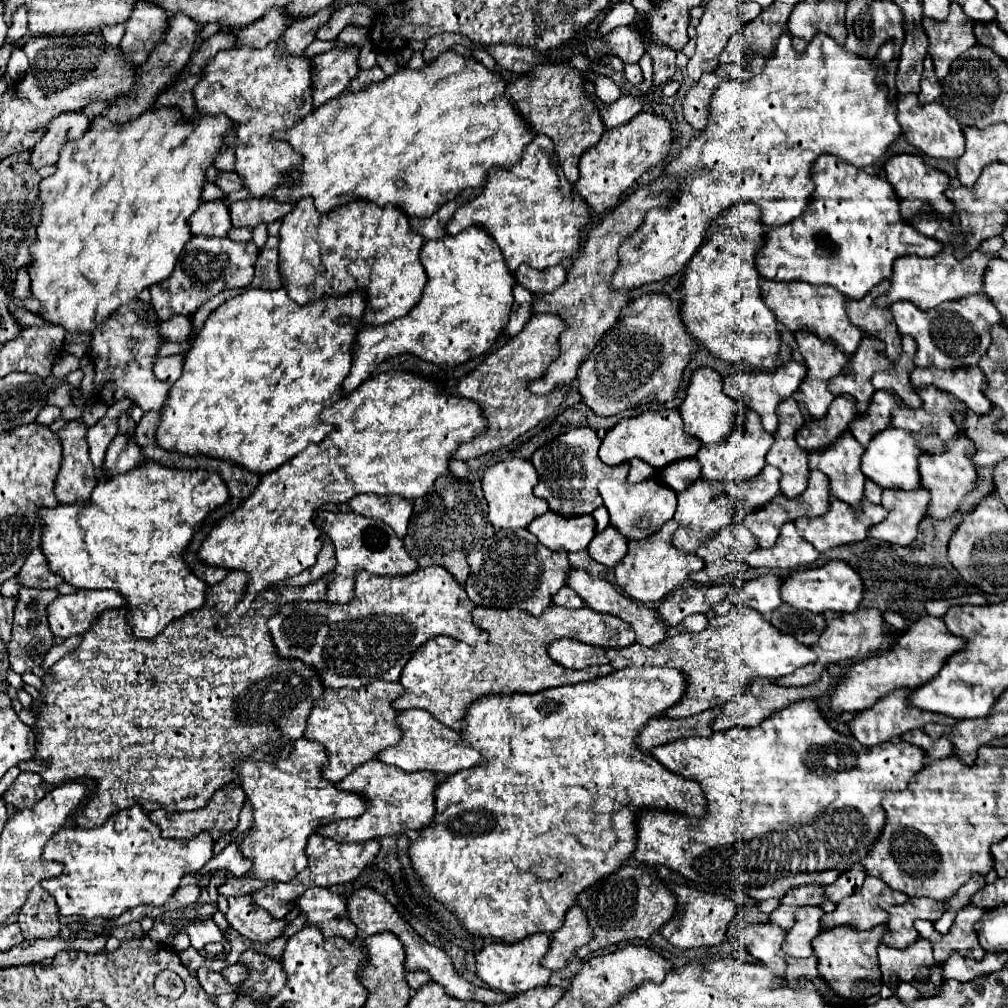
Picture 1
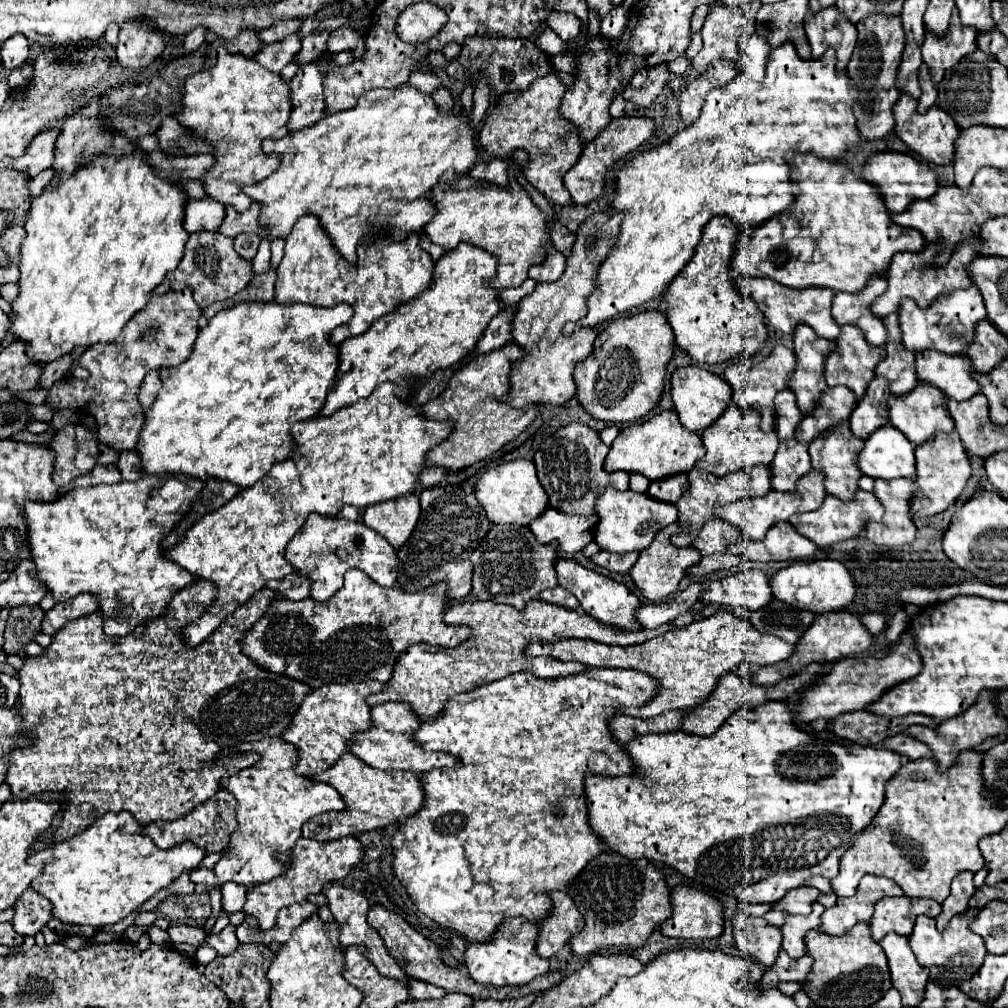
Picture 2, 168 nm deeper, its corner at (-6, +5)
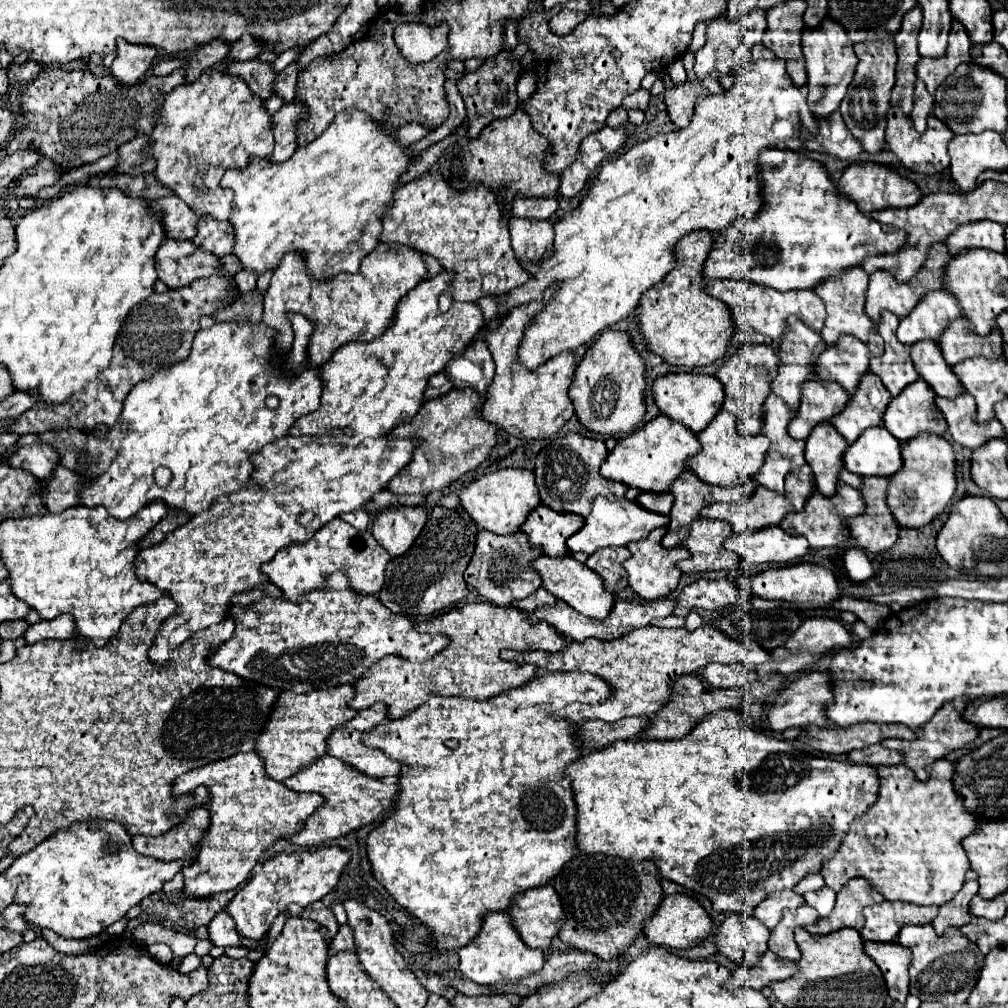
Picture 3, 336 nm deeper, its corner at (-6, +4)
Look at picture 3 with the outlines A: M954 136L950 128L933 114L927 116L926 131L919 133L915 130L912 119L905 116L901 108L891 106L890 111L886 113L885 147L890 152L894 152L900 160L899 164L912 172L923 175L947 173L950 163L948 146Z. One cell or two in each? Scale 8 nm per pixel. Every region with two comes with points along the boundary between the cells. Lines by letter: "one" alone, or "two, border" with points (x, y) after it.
A: one

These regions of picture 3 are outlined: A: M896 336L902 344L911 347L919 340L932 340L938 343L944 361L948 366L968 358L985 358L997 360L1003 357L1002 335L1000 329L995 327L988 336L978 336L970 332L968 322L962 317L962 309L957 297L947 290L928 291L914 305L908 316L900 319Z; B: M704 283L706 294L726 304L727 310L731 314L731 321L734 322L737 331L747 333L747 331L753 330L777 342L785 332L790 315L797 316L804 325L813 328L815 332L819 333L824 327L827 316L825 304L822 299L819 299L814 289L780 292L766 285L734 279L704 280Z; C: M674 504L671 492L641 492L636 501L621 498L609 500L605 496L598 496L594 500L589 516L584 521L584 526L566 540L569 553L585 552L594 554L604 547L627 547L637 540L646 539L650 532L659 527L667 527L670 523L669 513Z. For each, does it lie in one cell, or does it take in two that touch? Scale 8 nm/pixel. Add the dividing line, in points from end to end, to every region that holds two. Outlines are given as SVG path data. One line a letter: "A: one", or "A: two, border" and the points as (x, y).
A: two, border (961, 317), (952, 319), (941, 336), (935, 341)
B: one
C: two, border (634, 501), (650, 511), (668, 515)

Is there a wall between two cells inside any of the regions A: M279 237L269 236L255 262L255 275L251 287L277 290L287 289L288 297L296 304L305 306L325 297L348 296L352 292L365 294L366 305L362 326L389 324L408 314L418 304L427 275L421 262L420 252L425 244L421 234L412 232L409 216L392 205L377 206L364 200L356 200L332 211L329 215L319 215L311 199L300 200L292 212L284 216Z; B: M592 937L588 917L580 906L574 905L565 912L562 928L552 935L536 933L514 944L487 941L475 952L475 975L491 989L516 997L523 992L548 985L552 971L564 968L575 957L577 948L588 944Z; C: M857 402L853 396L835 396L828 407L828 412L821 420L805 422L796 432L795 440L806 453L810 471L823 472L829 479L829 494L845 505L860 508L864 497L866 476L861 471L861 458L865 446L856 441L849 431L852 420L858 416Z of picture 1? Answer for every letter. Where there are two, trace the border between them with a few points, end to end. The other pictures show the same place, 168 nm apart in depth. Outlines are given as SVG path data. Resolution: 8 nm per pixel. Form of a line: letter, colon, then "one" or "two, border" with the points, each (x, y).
A: two, border (279, 237), (278, 268), (283, 287)
B: two, border (551, 935), (547, 950), (540, 959), (540, 962), (551, 971)
C: two, border (848, 430), (846, 429), (824, 447), (808, 453)

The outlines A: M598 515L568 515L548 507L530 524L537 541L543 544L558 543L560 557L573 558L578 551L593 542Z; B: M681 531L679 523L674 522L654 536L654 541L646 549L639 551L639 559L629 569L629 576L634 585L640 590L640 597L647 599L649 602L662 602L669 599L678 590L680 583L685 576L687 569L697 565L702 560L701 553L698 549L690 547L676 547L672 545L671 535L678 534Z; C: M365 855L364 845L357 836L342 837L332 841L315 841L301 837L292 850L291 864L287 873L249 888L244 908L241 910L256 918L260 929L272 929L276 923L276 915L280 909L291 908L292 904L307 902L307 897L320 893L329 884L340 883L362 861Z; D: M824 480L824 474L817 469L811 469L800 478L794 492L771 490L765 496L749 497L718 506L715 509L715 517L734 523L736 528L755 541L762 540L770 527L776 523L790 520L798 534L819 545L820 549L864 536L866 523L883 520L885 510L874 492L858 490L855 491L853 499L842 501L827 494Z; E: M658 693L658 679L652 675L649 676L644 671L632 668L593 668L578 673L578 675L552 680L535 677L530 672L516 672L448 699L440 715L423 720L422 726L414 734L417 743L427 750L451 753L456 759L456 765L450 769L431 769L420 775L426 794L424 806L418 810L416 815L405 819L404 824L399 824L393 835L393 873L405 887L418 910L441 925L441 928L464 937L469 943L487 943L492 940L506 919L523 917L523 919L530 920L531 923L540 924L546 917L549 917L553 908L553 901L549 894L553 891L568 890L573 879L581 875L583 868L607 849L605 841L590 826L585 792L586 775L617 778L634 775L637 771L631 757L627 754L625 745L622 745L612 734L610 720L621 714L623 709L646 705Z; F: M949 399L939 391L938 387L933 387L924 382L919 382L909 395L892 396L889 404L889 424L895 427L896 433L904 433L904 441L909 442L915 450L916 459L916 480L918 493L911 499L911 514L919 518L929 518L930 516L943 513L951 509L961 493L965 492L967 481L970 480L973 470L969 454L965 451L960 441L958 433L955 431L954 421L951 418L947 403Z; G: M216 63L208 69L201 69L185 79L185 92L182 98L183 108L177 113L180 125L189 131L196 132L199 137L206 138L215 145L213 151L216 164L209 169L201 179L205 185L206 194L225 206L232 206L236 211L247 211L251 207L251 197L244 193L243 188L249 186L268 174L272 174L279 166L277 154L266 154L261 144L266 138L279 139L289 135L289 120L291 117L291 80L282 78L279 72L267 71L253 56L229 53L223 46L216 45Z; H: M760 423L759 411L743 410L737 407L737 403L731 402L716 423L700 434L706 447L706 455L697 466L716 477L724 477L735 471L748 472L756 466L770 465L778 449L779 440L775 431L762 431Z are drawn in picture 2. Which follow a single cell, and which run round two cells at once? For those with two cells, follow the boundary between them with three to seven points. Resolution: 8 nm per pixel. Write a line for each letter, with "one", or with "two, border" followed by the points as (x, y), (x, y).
A: one
B: one
C: one
D: two, border (827, 494), (818, 508), (804, 513), (794, 513), (789, 519)
E: one
F: two, border (954, 430), (950, 432), (938, 431), (914, 448)
G: one
H: one

